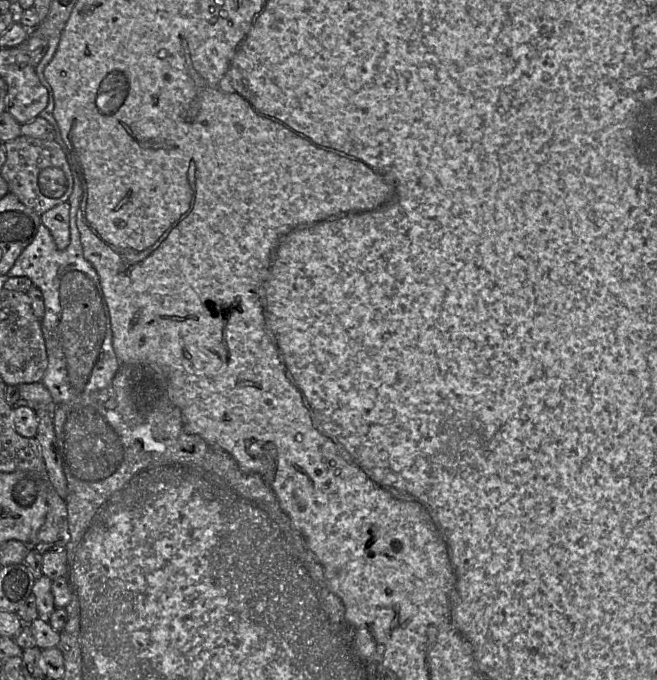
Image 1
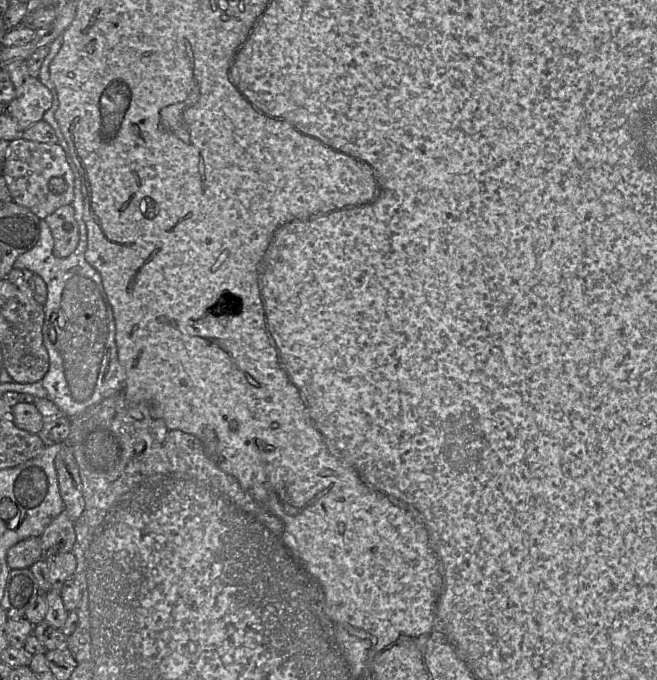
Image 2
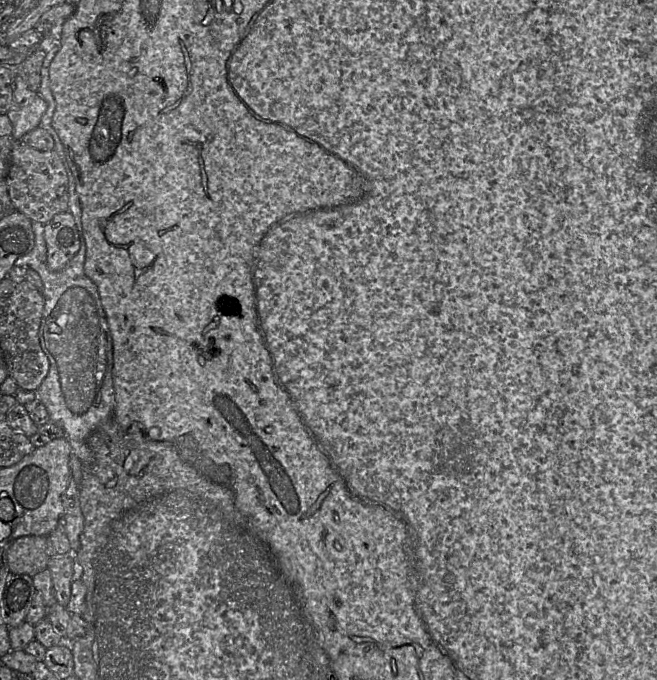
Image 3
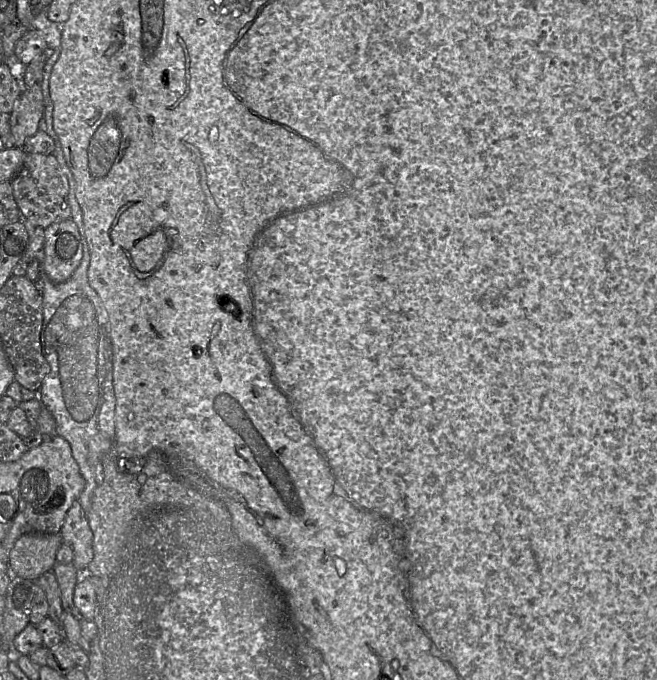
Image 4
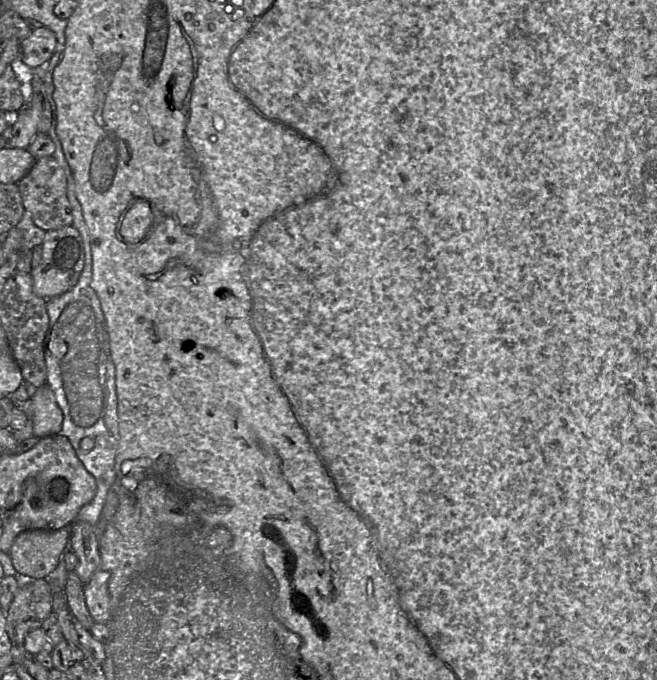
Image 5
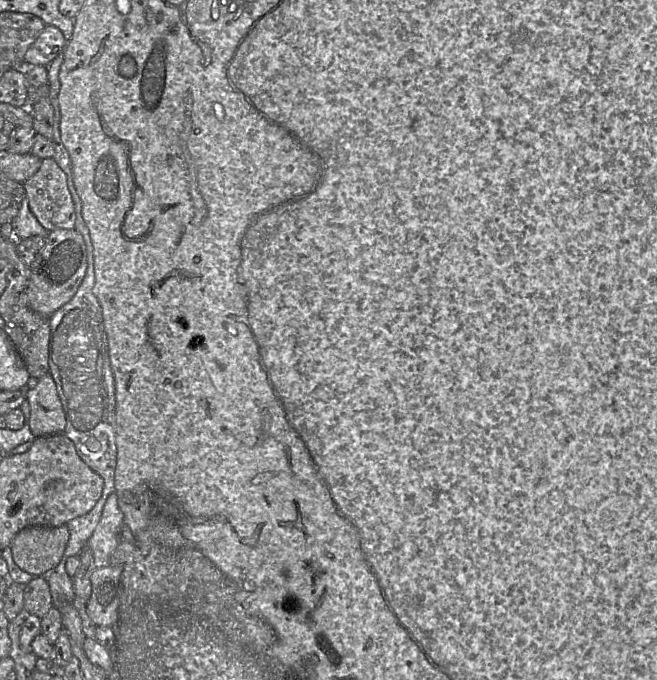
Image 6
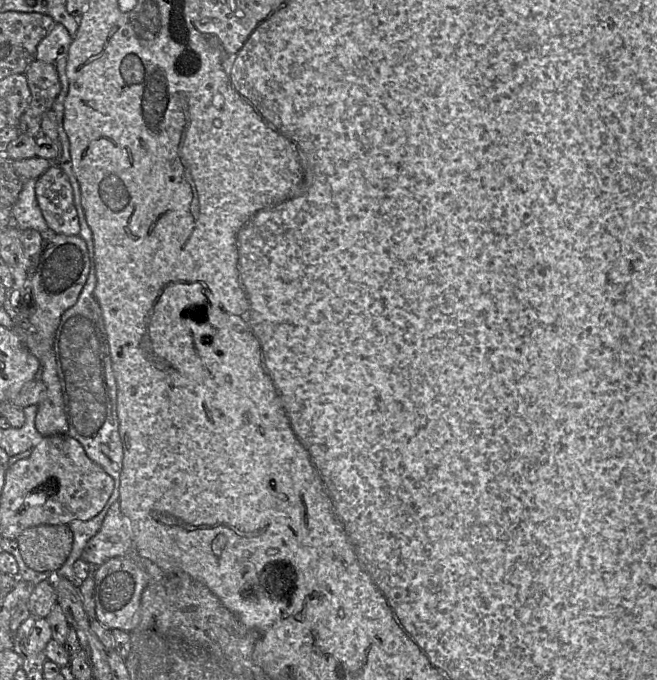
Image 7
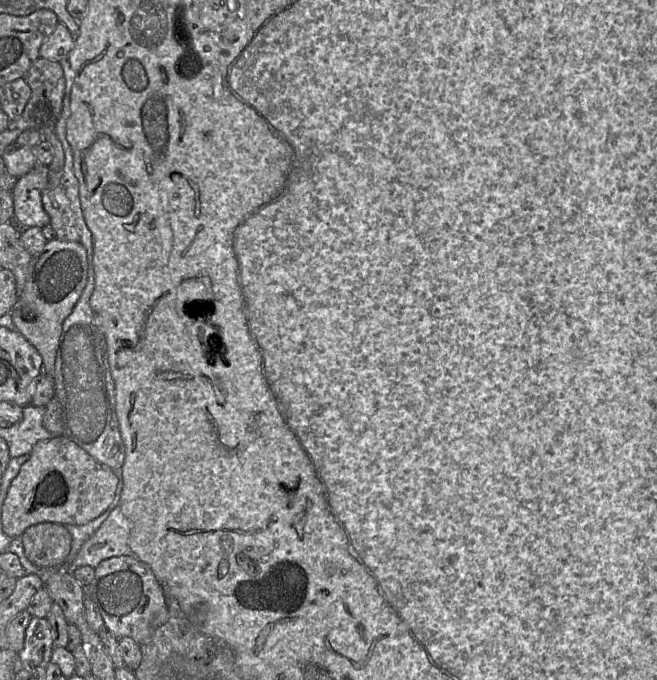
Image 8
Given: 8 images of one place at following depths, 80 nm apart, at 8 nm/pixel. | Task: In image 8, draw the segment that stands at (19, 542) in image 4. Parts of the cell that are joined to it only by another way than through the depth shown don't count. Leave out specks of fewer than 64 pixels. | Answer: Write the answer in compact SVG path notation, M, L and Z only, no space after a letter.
M60 523L32 525L20 537L26 557L39 568L62 566L70 553L72 536Z

